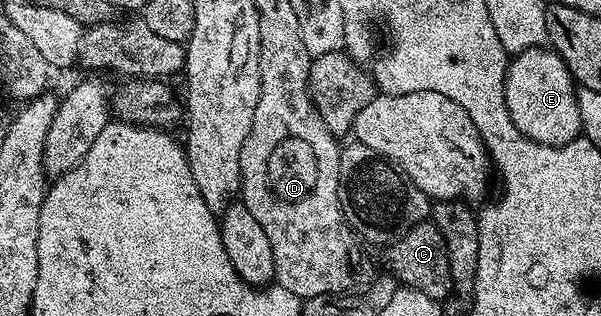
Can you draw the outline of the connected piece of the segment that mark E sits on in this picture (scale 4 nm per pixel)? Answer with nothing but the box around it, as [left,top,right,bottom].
[504,47,581,145]

